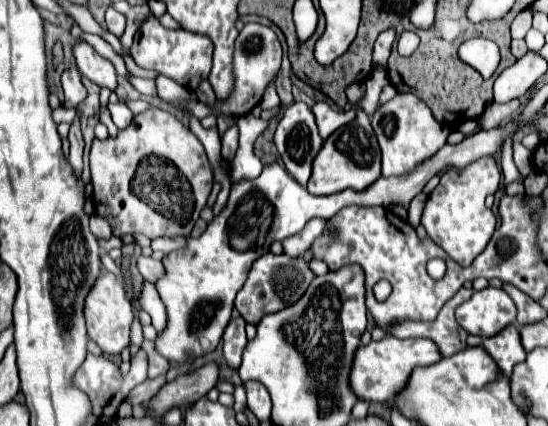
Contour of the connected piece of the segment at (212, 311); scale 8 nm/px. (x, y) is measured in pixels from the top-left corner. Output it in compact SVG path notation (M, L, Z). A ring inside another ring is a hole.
M511 120L501 128L477 130L475 134L465 136L465 140L461 140L459 144L445 144L443 150L439 150L435 158L423 162L423 166L419 166L415 174L407 174L407 178L381 176L375 186L369 186L363 192L345 190L331 196L313 196L307 192L307 188L299 186L277 162L263 166L263 172L253 180L233 182L225 208L215 216L207 230L199 238L191 238L185 250L169 252L163 258L165 276L157 282L157 292L167 308L169 322L167 330L163 330L163 334L159 334L155 340L157 352L167 360L185 364L187 354L203 356L199 342L203 338L211 342L209 352L215 350L225 326L231 320L235 294L243 286L247 270L251 268L255 258L267 254L273 242L281 242L301 232L311 218L333 218L343 206L349 204L389 206L391 202L403 202L403 206L407 206L435 174L447 168L465 168L479 158L499 152L507 136L521 130L523 126L519 126L517 120Z

